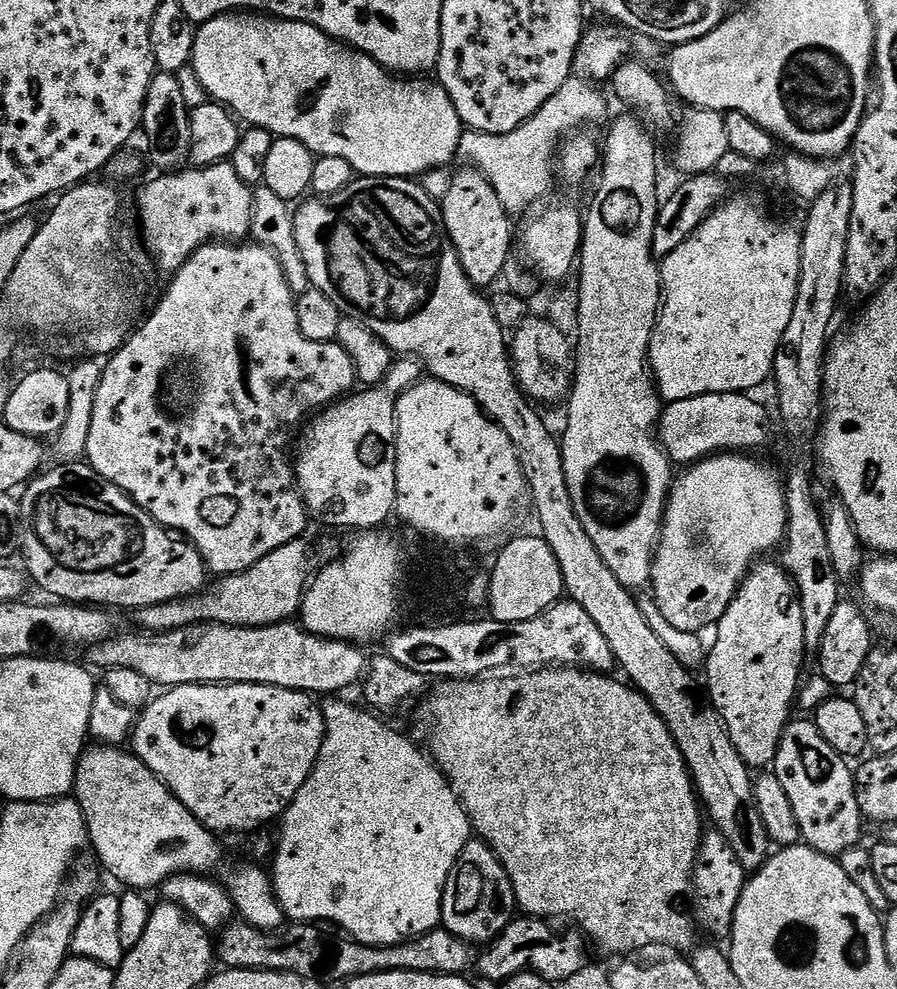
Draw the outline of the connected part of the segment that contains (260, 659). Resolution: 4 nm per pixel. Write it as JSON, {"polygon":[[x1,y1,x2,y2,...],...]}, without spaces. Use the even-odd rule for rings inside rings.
{"polygon":[[296,622,261,628,195,624,173,632,139,635,113,634,101,644,91,645,87,663,99,670,134,670,164,690,187,684,269,684,309,694,340,694,343,688,364,680,370,661,364,657,363,647,324,640,304,631]]}

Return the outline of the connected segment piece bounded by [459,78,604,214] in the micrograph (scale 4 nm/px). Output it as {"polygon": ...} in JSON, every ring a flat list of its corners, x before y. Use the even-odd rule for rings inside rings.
{"polygon":[[569,78,563,86,558,90,558,94,554,94,547,100,538,110,538,114,534,114,522,126,518,126,513,132,507,132,504,136,495,136,494,134,486,134,485,132,465,131,460,138,459,155,465,156,469,165,480,169,480,172,487,178,494,190,498,194,498,198,502,202,502,206,510,214,516,212,527,213,531,204,536,204,548,191,552,188,552,176,554,180,554,161,558,156,558,149,562,143,562,137,571,133,573,130,580,130,583,124,596,124,604,116,604,96,600,92,595,92,593,85,584,78]]}

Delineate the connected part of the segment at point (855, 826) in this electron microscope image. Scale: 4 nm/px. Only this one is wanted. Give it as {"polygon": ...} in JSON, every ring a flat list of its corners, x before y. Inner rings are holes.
{"polygon":[[808,718,800,719,804,720,793,719,785,729,774,761,774,771,778,782,782,782,782,787,790,797,790,806,794,806,794,818,798,818,803,843,822,854,838,858,846,850,855,848,861,843,860,827,865,827,866,824,864,817,860,815,856,797,856,777,853,769,851,767,848,769,849,761,839,756,824,741,816,723]]}

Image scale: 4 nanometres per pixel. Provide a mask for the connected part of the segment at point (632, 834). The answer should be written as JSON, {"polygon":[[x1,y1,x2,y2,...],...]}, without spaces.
{"polygon":[[557,666,539,672,508,674,503,678,440,682,436,689,432,688,427,693,428,701,421,706,420,712,428,723,427,751,460,799,468,821,472,823,473,833,486,841,502,862,516,895,517,909,528,918,569,916,580,923,579,931,589,941,596,940,602,951,620,956,616,958,624,958,651,944,676,948,679,944,692,946,697,943,698,928,690,911,689,893,693,891,693,872,699,858,701,837,706,831,706,820,702,815,702,804,697,797,692,776,684,765,676,739,670,734,666,722,662,722,644,695,627,683,619,684,612,678,611,675,591,670]]}

